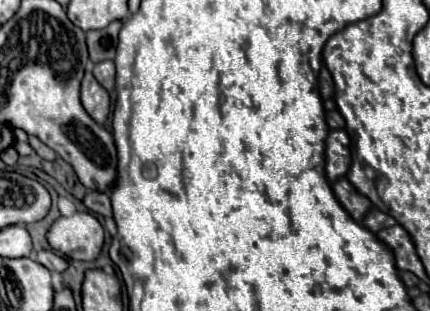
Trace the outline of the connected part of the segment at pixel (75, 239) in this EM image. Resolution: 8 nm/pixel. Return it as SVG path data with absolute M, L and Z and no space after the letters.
M73 213L71 217L59 217L47 233L55 251L61 251L69 259L95 261L103 247L103 227L91 213Z

